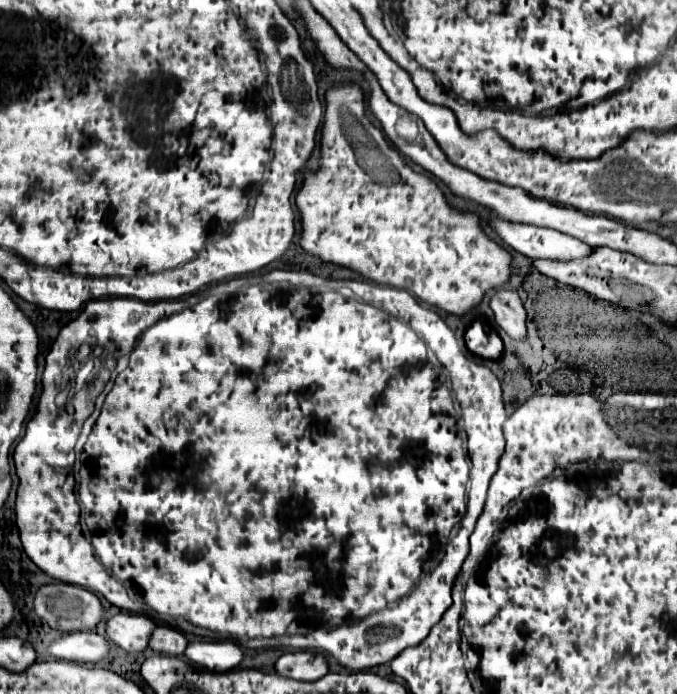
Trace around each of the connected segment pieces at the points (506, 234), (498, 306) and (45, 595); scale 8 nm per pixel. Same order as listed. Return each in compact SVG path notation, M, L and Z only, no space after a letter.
M498 216L490 218L490 226L500 234L500 238L516 252L528 258L548 258L548 260L576 260L592 254L592 246L556 232L552 228L540 228L530 224L506 222Z
M498 290L490 300L490 308L494 310L496 324L512 340L526 340L526 310L516 292Z
M46 584L38 590L36 600L34 600L34 610L40 618L44 618L50 628L60 630L60 632L80 632L80 630L94 630L98 626L98 622L104 618L104 606L100 602L100 598L82 588L82 586L72 586L72 584Z

